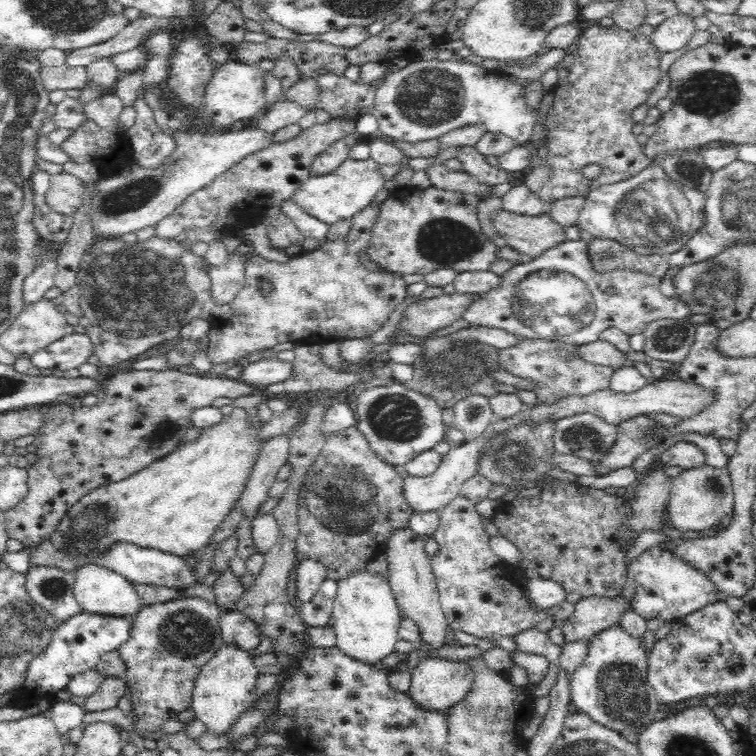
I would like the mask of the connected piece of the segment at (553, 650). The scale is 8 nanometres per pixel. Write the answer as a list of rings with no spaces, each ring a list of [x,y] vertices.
[[[530,628],[516,634],[514,641],[518,643],[519,650],[524,653],[536,654],[544,657],[550,665],[546,686],[554,686],[556,678],[558,678],[558,663],[561,654],[561,648],[556,646],[554,642],[544,632],[538,632]]]

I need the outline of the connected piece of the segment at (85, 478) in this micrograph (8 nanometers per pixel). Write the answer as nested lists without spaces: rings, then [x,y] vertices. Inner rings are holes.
[[[131,369],[128,372],[121,371],[117,375],[114,375],[109,379],[102,379],[103,387],[96,394],[97,402],[92,406],[82,405],[81,407],[73,407],[69,402],[55,402],[42,406],[41,410],[41,425],[32,433],[34,436],[32,449],[34,450],[38,459],[36,463],[27,468],[28,473],[28,492],[26,496],[19,502],[17,506],[14,506],[11,510],[4,511],[4,529],[9,538],[16,539],[18,542],[22,543],[24,547],[34,547],[40,546],[44,543],[54,532],[58,529],[60,522],[66,517],[68,511],[76,505],[76,502],[80,500],[85,494],[88,494],[91,490],[98,488],[99,486],[109,485],[111,482],[118,482],[128,478],[131,474],[146,468],[149,464],[152,464],[155,460],[165,457],[167,454],[174,452],[180,445],[178,441],[184,436],[186,431],[190,428],[189,426],[189,416],[191,410],[196,410],[197,408],[204,408],[205,406],[210,406],[213,400],[216,398],[238,398],[240,396],[246,396],[250,390],[254,390],[254,386],[248,386],[242,382],[242,378],[238,379],[228,379],[223,376],[213,376],[207,377],[206,375],[200,374],[190,374],[181,371],[153,371],[153,370],[136,370]]]

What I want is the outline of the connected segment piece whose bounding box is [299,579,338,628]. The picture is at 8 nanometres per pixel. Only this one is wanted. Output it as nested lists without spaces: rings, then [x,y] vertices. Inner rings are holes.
[[[326,579],[312,600],[303,603],[299,616],[309,627],[328,626],[337,588],[336,581]]]

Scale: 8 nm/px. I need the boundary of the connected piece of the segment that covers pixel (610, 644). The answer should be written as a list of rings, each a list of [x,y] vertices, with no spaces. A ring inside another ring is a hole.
[[[620,622],[601,630],[591,638],[586,658],[569,680],[573,709],[590,715],[590,718],[602,723],[602,726],[619,733],[632,731],[639,734],[643,728],[654,722],[654,714],[658,712],[656,695],[647,681],[647,660],[640,640],[634,639]]]

